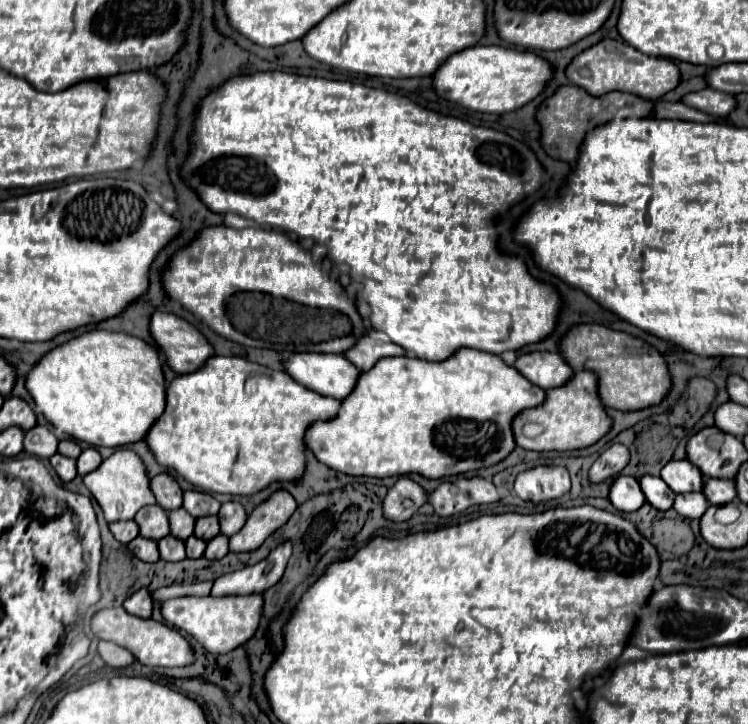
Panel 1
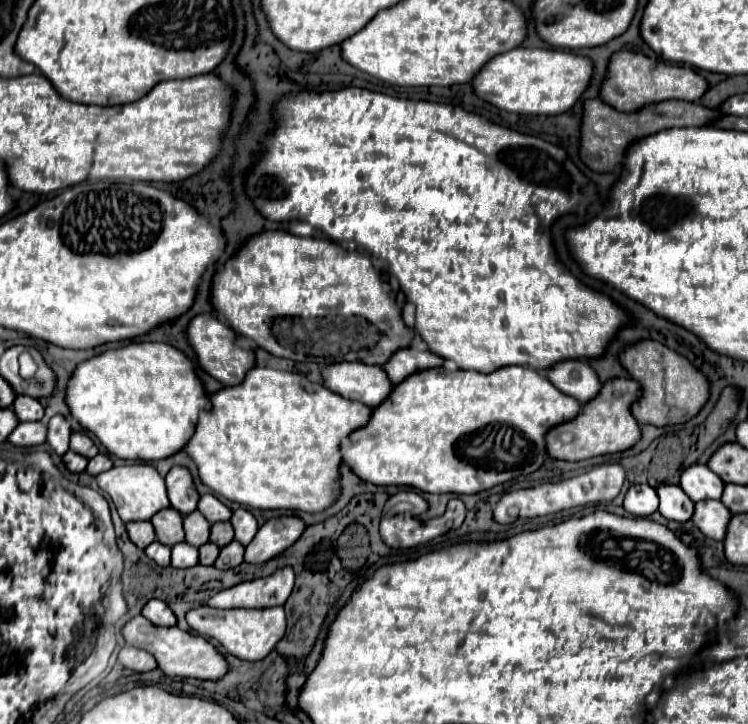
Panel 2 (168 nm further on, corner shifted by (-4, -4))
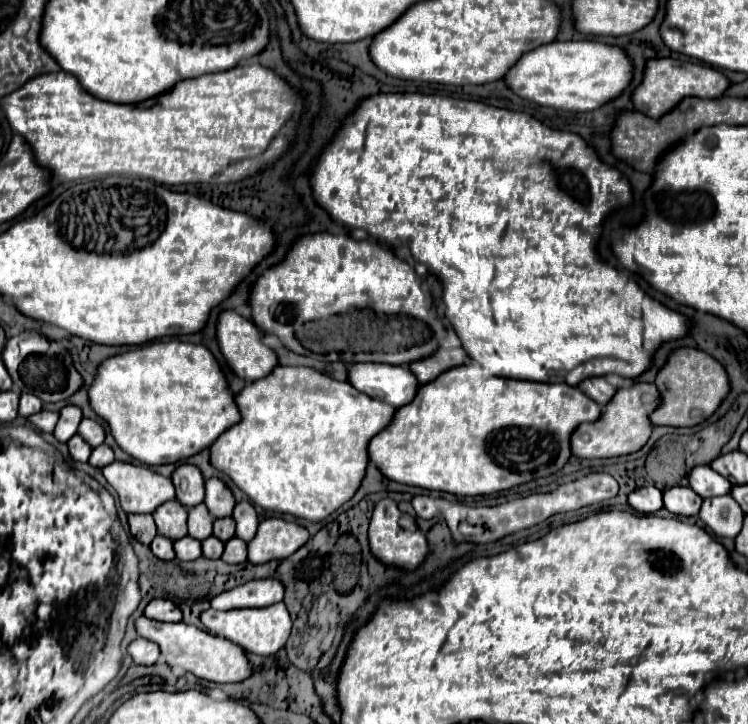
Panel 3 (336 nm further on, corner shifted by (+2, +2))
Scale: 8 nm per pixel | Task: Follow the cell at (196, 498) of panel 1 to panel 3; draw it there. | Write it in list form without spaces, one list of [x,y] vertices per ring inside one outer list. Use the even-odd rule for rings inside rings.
[[[208,479],[206,481],[206,497],[204,497],[204,505],[208,507],[212,517],[228,517],[232,515],[234,509],[234,497],[230,493],[230,489],[220,481],[220,479]]]

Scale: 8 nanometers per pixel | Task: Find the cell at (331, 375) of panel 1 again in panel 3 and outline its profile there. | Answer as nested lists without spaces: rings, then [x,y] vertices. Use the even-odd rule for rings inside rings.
[[[386,363],[350,365],[348,383],[360,393],[366,393],[368,397],[384,401],[392,407],[398,407],[402,403],[406,405],[406,401],[410,401],[414,395],[414,389],[418,389],[418,381],[406,373],[406,367]]]

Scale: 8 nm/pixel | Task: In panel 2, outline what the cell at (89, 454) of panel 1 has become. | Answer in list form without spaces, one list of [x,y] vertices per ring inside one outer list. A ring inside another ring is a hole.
[[[98,453],[96,457],[92,457],[92,459],[88,461],[88,467],[86,467],[86,471],[88,471],[90,475],[98,475],[98,473],[108,471],[108,469],[112,469],[112,461],[110,461],[108,455],[102,455],[102,453]]]

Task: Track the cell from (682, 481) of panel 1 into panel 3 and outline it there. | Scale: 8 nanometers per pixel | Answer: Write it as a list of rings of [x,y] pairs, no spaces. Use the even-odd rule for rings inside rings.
[[[696,465],[688,473],[688,483],[704,499],[714,495],[726,495],[732,489],[732,483],[724,479],[720,473],[716,473],[714,469],[710,469],[710,465]]]

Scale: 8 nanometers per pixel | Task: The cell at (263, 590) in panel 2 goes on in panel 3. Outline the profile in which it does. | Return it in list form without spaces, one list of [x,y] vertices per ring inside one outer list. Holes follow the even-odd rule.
[[[254,579],[244,585],[238,585],[230,591],[222,591],[210,599],[214,609],[242,609],[242,607],[268,607],[282,601],[284,589],[278,579]]]

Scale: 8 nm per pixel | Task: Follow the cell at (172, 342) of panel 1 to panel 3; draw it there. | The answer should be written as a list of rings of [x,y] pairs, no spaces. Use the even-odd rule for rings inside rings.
[[[220,311],[216,319],[216,341],[230,371],[248,383],[270,373],[270,369],[278,365],[276,353],[260,341],[260,329],[256,329],[256,325],[252,325],[250,319],[240,317],[234,311]]]

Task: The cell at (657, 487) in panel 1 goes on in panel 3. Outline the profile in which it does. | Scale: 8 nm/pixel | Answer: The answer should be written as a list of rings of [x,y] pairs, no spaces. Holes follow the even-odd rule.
[[[670,487],[664,491],[664,507],[674,515],[696,515],[700,505],[702,497],[698,497],[690,487]]]

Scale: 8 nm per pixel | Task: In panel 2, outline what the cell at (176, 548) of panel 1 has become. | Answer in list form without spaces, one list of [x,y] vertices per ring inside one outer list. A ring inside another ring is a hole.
[[[178,543],[172,547],[172,567],[188,569],[198,565],[198,549],[190,547],[188,543]]]

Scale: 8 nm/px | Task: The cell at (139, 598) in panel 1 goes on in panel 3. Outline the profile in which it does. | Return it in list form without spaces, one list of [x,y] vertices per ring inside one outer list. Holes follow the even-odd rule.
[[[154,599],[146,605],[144,609],[144,615],[148,619],[154,619],[154,621],[180,621],[182,619],[182,613],[178,609],[178,605],[170,599]]]

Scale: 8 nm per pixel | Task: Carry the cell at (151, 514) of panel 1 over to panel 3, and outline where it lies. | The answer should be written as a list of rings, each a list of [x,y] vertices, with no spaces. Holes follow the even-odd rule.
[[[166,501],[154,513],[154,521],[158,527],[158,535],[168,537],[172,541],[186,537],[186,509],[178,501]]]

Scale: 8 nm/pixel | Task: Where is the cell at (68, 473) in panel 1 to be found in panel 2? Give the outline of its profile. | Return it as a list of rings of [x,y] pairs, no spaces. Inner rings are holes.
[[[68,451],[68,453],[64,455],[64,463],[66,463],[66,467],[68,467],[72,473],[82,473],[82,471],[86,471],[88,459],[86,459],[84,455],[80,455],[80,453]]]

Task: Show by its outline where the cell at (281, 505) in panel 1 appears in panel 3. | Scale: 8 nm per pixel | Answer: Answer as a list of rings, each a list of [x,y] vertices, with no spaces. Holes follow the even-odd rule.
[[[280,517],[264,519],[258,525],[256,537],[248,543],[248,561],[258,565],[272,559],[290,557],[290,553],[300,549],[308,537],[310,533],[306,527],[298,523],[290,523]]]

